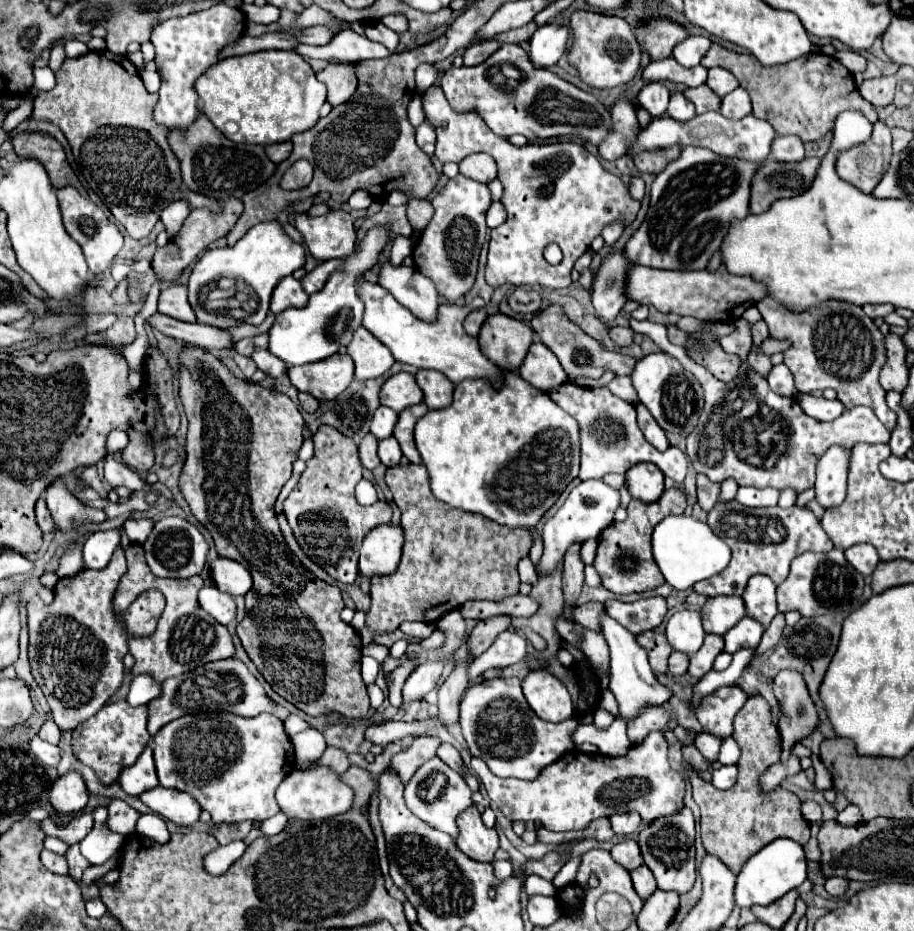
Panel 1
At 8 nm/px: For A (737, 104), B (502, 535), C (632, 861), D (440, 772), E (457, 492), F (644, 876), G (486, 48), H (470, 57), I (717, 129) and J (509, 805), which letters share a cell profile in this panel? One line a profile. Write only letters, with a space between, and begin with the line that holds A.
A
B
C
D
E
F
G H
I
J

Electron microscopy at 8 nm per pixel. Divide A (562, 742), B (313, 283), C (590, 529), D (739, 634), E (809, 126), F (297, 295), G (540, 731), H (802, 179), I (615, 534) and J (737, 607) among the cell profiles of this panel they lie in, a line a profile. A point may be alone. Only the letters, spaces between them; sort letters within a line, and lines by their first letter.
A G
B
C
D
E
F
H
I
J

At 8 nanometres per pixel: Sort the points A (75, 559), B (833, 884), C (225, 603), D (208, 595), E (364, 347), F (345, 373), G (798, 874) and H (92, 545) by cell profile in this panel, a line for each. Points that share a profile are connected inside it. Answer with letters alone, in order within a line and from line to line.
A
B
C D
E
F
G
H

